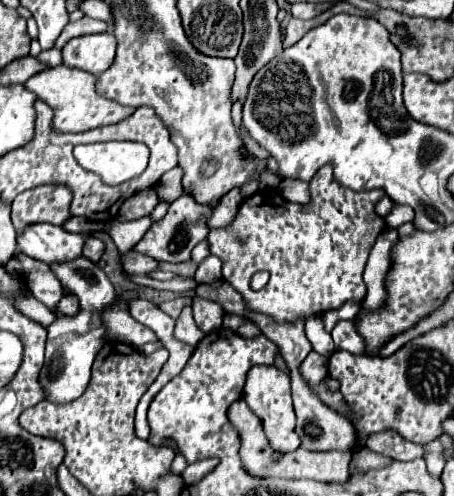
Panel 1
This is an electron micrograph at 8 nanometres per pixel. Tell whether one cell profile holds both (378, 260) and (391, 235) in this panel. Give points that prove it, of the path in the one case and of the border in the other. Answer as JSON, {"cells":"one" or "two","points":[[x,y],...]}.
{"cells":"one","points":[[382,242]]}

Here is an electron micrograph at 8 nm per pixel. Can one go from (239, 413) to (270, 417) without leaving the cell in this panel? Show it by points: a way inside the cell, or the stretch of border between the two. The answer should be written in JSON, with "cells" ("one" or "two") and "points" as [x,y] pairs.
{"cells":"two","points":[[242,398],[247,402],[249,409],[260,419],[260,424],[264,429],[271,449],[282,454],[289,454],[296,451],[300,446]]}

